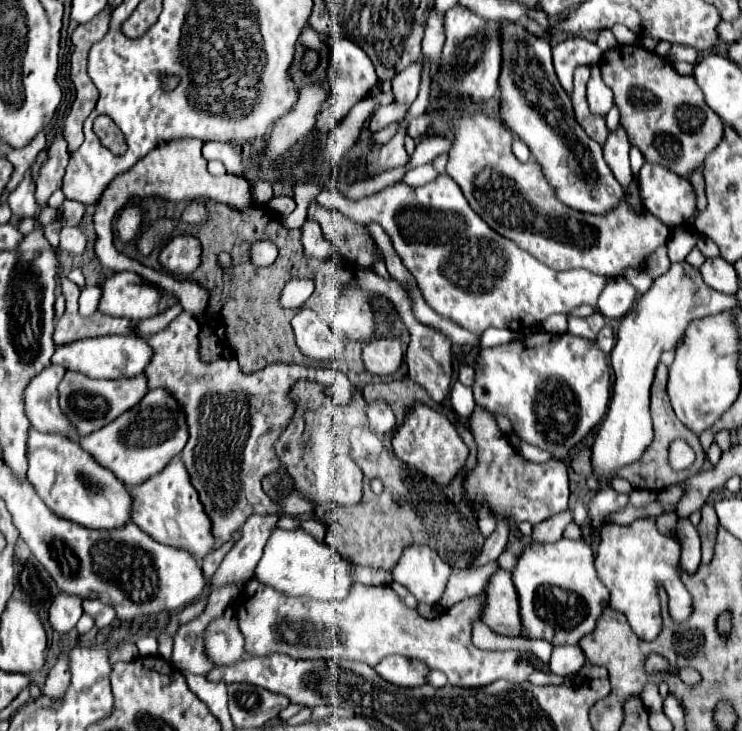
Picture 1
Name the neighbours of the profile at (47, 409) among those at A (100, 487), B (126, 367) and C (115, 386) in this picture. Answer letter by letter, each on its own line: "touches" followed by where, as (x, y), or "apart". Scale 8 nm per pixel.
A: touches (54, 432)
B: touches (59, 365)
C: touches (62, 410)

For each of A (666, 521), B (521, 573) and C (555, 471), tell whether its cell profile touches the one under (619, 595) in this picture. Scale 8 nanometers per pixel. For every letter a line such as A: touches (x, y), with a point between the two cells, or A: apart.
A: touches (660, 530)
B: touches (600, 580)
C: apart

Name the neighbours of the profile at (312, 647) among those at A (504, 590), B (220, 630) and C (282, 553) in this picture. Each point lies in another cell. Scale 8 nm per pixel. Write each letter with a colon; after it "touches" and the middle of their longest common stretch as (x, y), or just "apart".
A: touches (480, 606)
B: touches (240, 631)
C: touches (306, 595)

